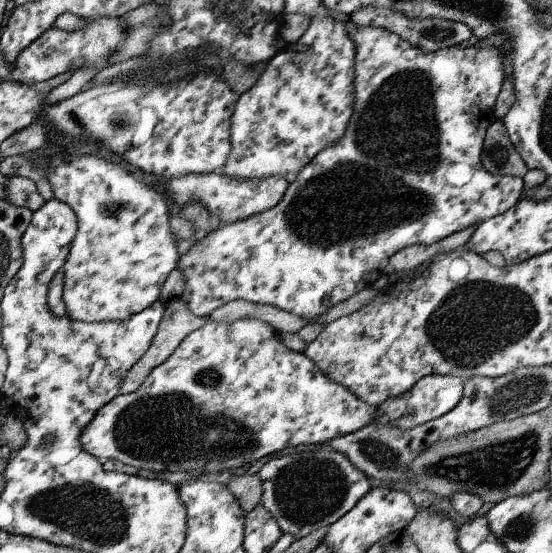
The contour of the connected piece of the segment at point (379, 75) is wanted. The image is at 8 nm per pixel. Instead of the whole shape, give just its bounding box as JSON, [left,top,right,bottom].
[177,21,525,321]

